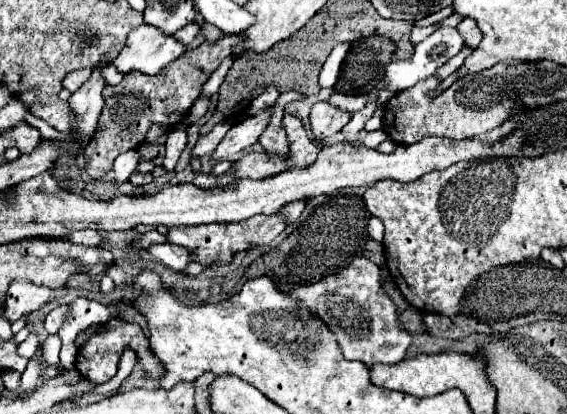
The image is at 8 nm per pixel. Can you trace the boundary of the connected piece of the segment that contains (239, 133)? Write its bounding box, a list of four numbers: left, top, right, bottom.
[213,108,271,160]

